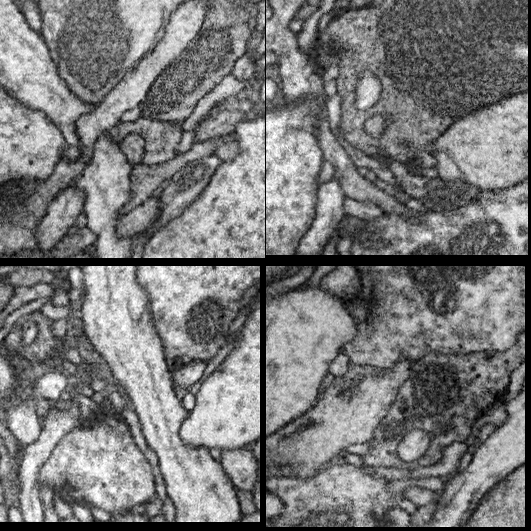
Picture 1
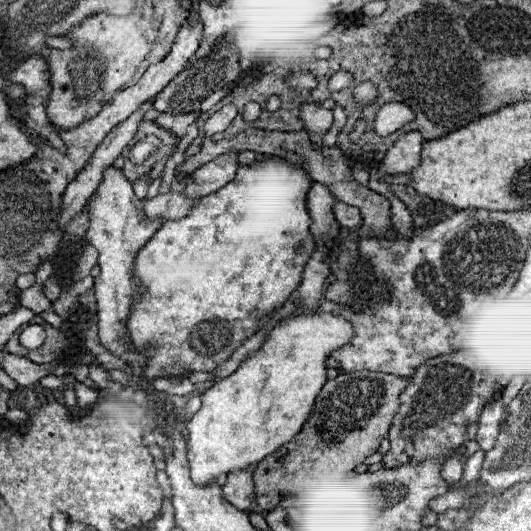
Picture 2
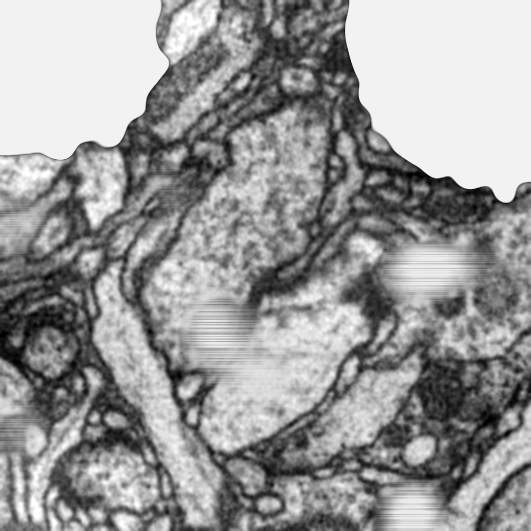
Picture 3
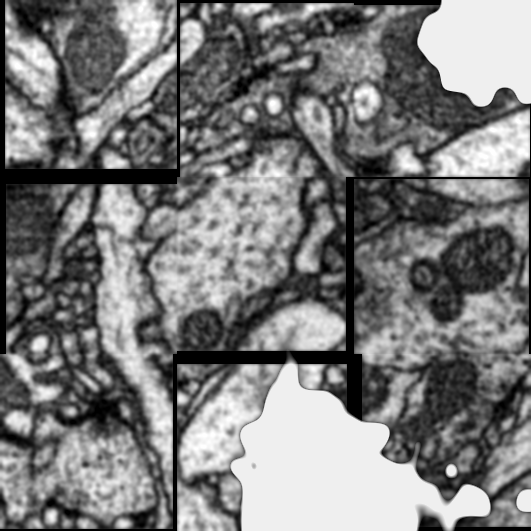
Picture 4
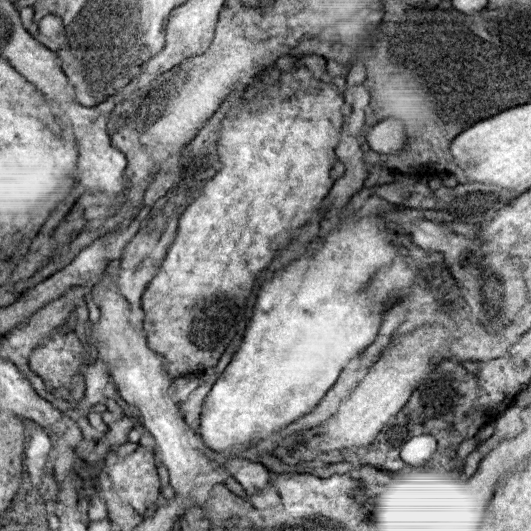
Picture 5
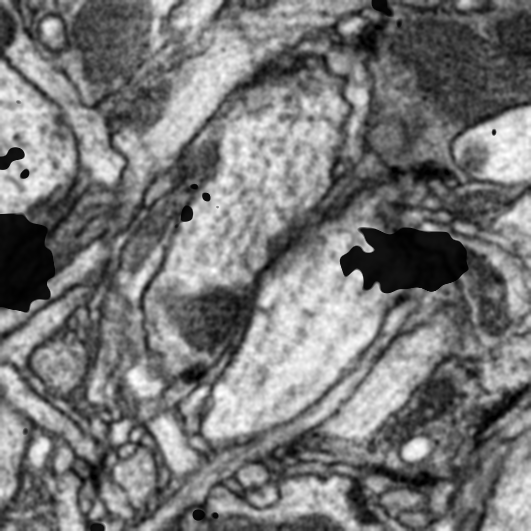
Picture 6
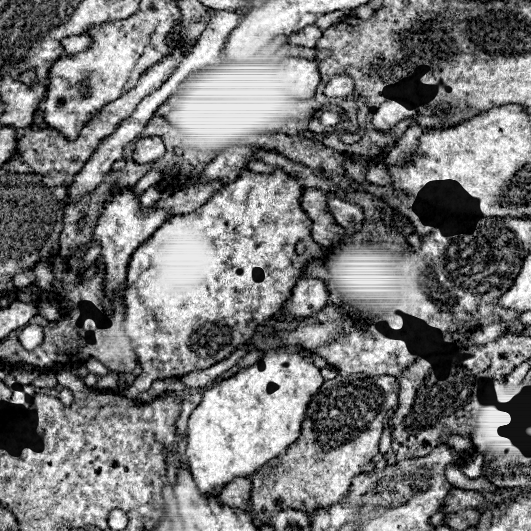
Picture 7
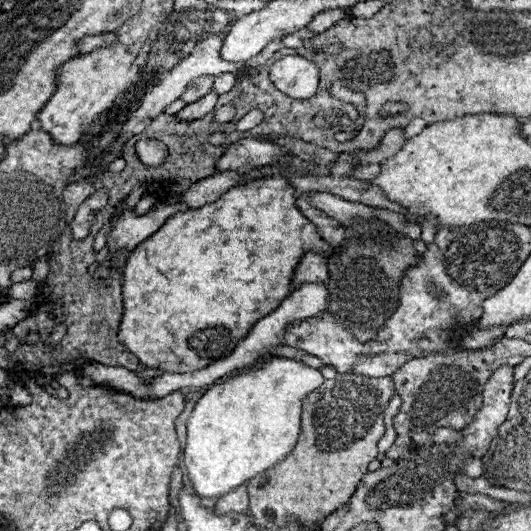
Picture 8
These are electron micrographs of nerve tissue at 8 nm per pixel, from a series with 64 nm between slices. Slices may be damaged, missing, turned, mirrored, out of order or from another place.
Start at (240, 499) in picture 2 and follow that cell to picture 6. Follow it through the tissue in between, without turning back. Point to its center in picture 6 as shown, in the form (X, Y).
(252, 476)

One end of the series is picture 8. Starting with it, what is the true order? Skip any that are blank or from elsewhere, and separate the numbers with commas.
8, 7, 2, 4, 1, 3, 5, 6

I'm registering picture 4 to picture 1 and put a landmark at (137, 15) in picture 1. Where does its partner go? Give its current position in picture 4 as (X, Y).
(142, 14)

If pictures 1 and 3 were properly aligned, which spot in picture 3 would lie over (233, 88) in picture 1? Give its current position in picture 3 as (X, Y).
(234, 96)

